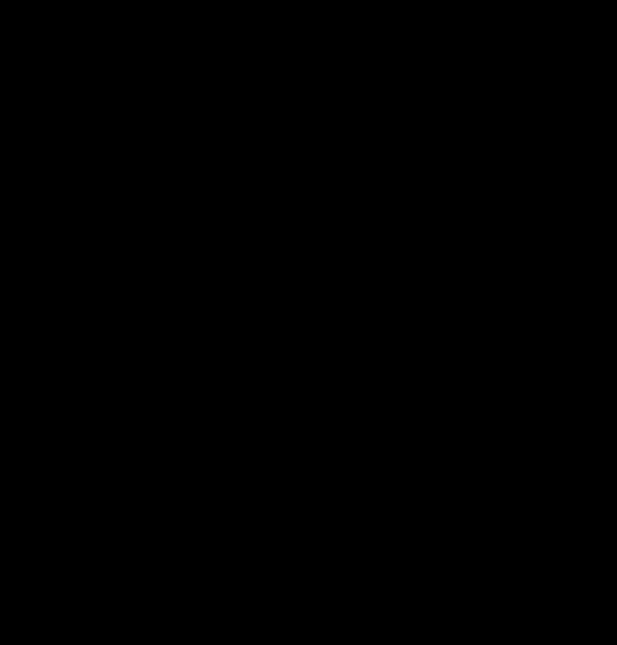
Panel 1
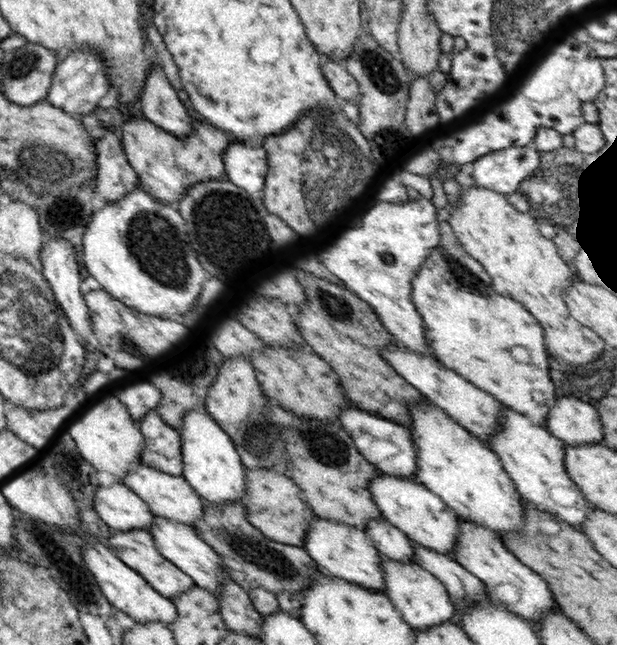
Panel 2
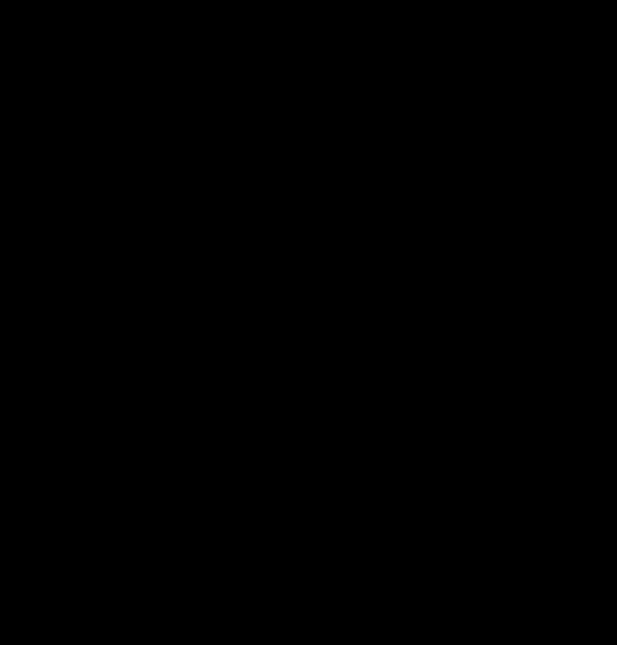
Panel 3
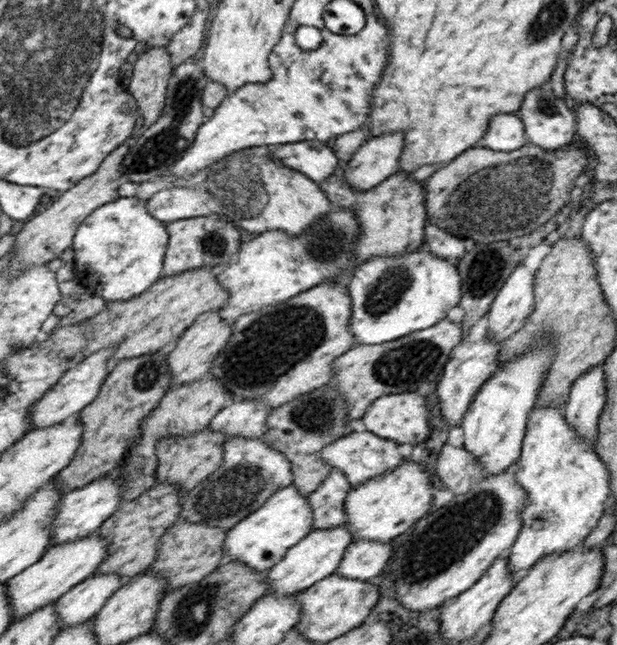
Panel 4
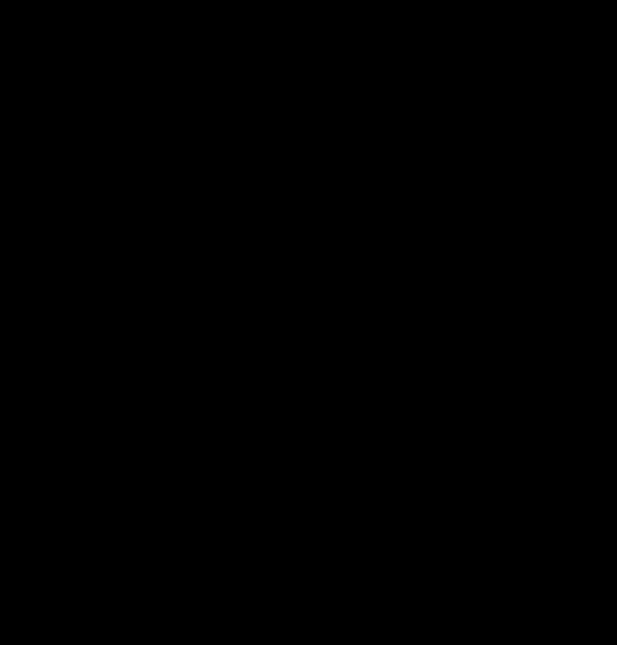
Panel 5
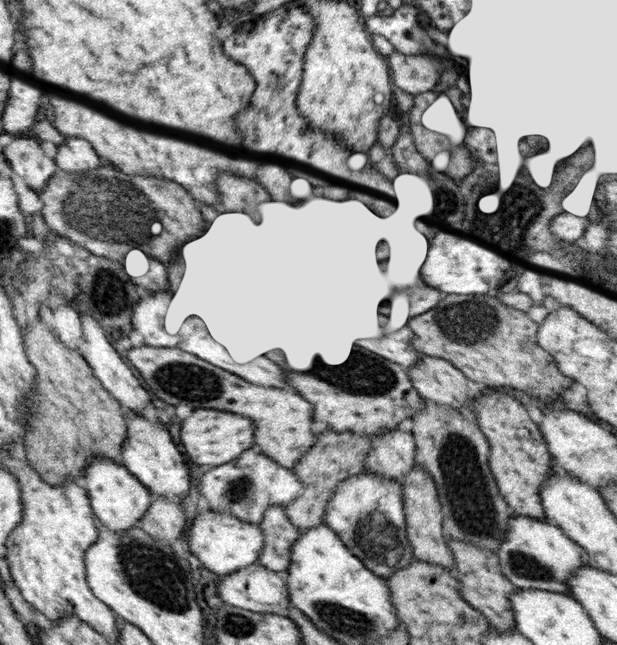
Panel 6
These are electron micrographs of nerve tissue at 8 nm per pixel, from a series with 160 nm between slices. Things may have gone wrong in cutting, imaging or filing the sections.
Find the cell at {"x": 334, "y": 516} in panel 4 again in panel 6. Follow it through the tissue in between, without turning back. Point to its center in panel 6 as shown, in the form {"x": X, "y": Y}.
{"x": 276, "y": 552}

